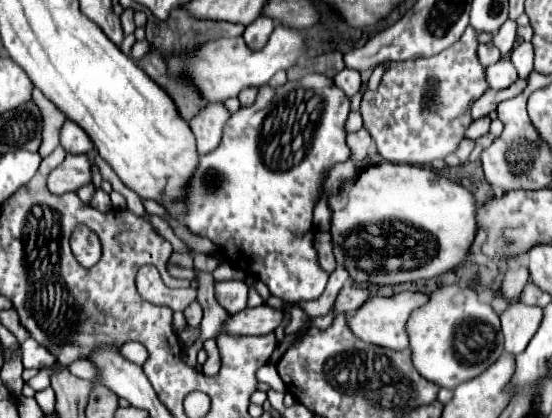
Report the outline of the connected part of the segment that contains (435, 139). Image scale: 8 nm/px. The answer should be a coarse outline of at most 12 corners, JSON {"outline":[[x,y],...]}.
{"outline":[[477,31],[383,63],[361,115],[385,161],[459,147],[489,89]]}

